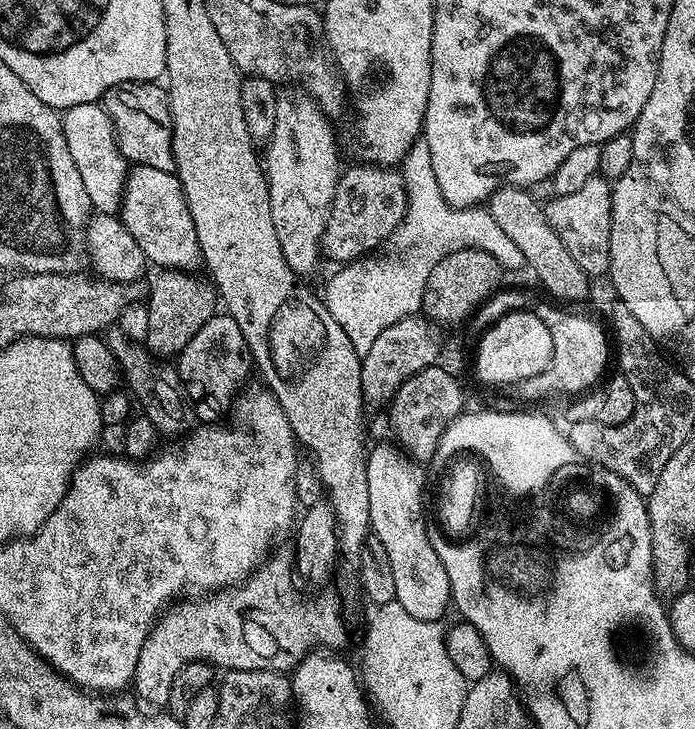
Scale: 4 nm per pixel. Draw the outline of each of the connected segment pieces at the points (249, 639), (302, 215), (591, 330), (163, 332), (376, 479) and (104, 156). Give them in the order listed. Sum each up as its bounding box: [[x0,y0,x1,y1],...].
[[131,552,348,710],[262,86,342,278],[506,316,610,406],[146,268,218,358],[366,443,452,622],[63,104,130,213]]

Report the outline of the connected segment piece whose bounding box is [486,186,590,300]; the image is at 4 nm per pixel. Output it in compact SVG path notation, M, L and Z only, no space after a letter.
M501 186L488 197L486 207L488 213L498 222L498 226L522 250L525 265L540 279L540 284L552 296L560 300L580 300L588 292L590 277L588 273L574 262L570 250L566 250L564 239L548 224L548 217L539 204L531 196L528 188Z

